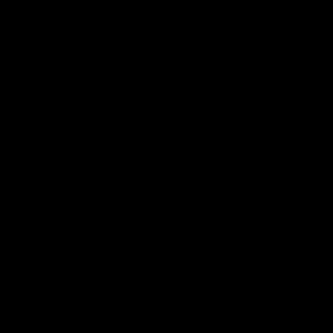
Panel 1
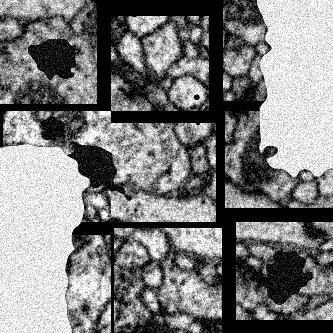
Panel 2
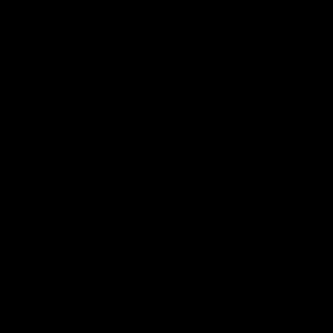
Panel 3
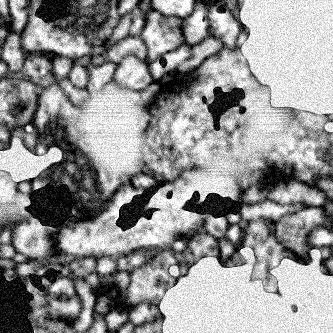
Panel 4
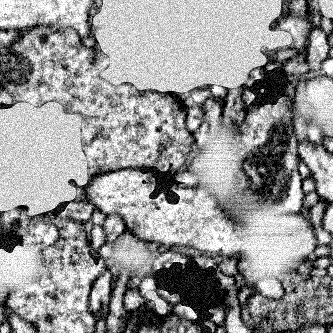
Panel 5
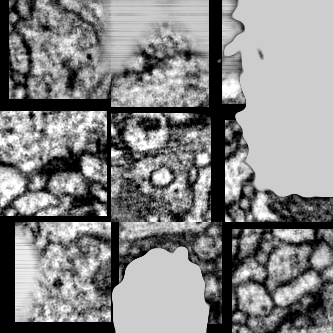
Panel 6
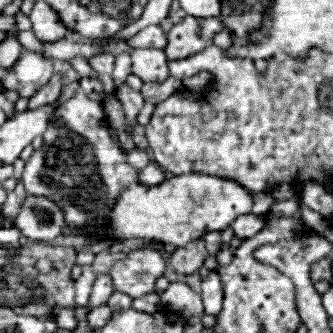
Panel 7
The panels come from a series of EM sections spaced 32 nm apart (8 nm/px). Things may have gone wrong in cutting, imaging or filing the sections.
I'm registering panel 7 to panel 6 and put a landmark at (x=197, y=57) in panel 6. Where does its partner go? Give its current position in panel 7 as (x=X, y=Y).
(x=208, y=179)

